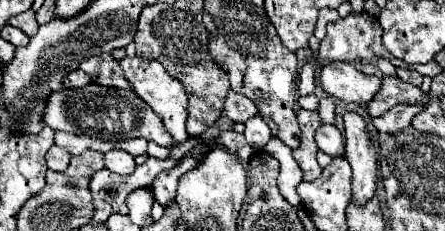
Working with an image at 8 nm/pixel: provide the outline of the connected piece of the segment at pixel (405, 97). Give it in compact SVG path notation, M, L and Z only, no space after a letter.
M383 77L383 85L379 93L367 103L371 117L381 117L389 109L393 109L399 103L409 105L425 105L429 103L429 95L423 93L419 87L403 83L399 77Z

